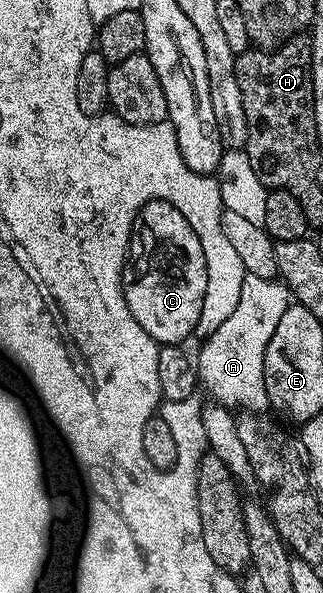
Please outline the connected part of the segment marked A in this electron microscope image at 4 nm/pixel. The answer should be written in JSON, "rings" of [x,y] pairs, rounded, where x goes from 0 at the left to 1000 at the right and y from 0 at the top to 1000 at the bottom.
{"rings":[[[802,464],[759,465],[728,524],[632,570],[635,583],[604,602],[619,648],[659,661],[663,678],[774,696],[817,696],[836,688],[814,605],[827,599],[827,578],[839,578],[839,565],[851,565],[851,550],[898,513],[901,496],[879,474]]]}

